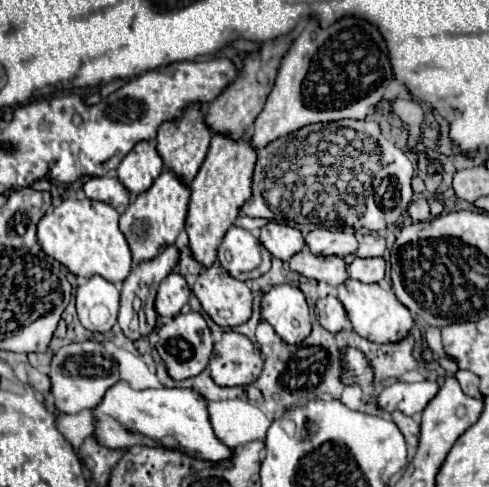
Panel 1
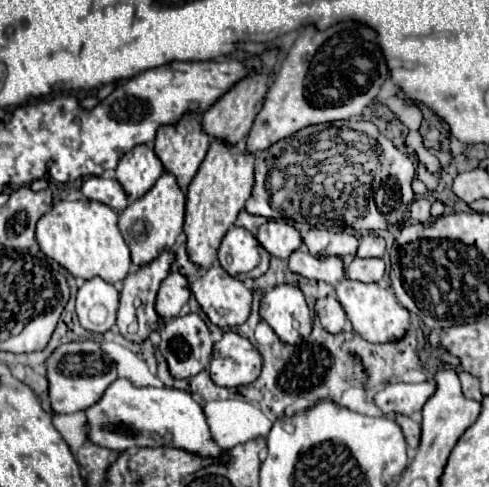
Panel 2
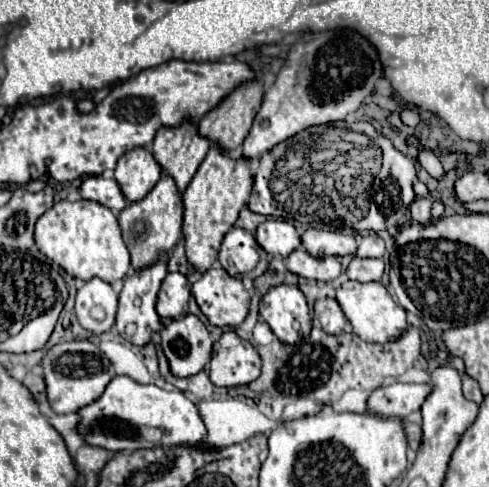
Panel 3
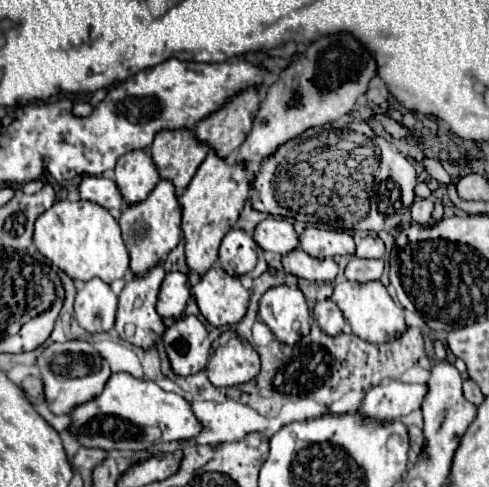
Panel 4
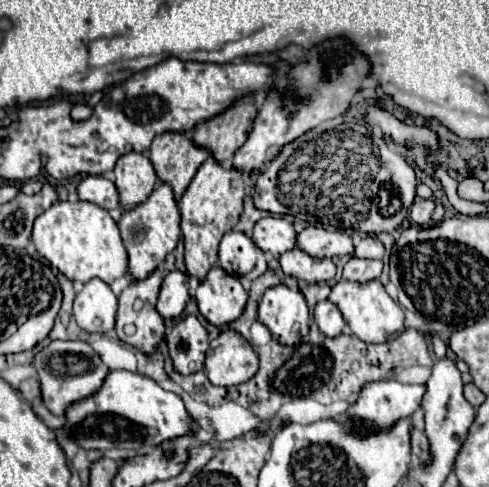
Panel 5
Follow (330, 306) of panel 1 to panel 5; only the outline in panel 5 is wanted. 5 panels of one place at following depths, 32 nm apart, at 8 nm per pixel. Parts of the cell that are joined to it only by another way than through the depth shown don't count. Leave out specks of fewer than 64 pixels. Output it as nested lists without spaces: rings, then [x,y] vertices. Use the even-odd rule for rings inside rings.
[[[324,300],[324,302],[316,304],[316,308],[314,308],[314,320],[316,320],[320,332],[326,334],[328,338],[340,336],[342,330],[344,330],[344,326],[346,326],[340,310],[330,300]]]

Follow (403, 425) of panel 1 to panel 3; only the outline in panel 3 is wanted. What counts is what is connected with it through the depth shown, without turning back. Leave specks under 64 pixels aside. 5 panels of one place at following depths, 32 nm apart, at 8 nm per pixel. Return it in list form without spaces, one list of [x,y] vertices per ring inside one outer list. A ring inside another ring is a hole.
[[[404,424],[406,426],[406,436],[408,436],[408,442],[410,442],[410,448],[414,452],[418,452],[420,444],[422,444],[422,428],[416,426],[416,424]]]

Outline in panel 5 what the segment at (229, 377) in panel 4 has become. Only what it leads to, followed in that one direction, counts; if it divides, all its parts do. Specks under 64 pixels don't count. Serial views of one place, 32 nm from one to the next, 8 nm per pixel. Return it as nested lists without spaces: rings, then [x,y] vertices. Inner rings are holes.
[[[222,330],[206,352],[206,376],[216,386],[236,386],[248,382],[258,370],[258,356],[244,336]]]

